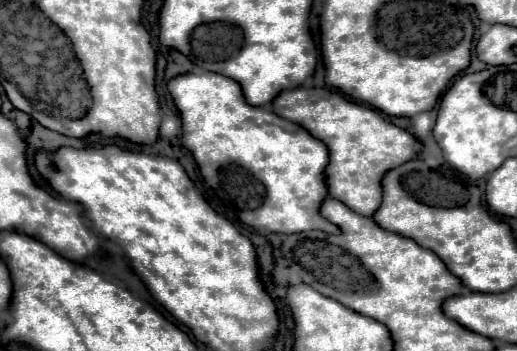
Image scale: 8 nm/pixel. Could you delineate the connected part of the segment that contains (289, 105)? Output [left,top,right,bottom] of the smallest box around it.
[272,87,422,217]

